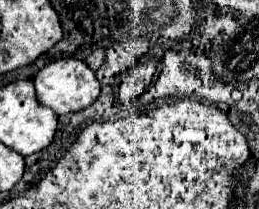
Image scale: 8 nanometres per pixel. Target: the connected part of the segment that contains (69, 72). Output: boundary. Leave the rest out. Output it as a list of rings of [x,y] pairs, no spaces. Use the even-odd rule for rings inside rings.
[[[66,57],[66,59],[58,59],[58,61],[52,61],[52,63],[44,65],[36,73],[34,85],[36,85],[38,101],[42,105],[50,107],[56,115],[66,115],[66,113],[74,113],[74,111],[86,109],[100,95],[100,83],[98,83],[94,71],[84,61],[80,61],[76,57]]]

